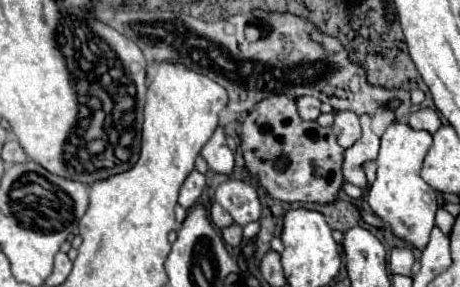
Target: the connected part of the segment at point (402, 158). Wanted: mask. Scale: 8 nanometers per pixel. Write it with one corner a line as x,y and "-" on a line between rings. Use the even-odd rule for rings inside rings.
395,121
381,135
381,149
377,157
377,179
369,189
369,205
377,217
389,223
391,231
409,245
423,249
427,245
431,227
435,225
435,211
439,209
437,191
431,189
419,175
423,159
433,143
425,129
413,129
405,121

